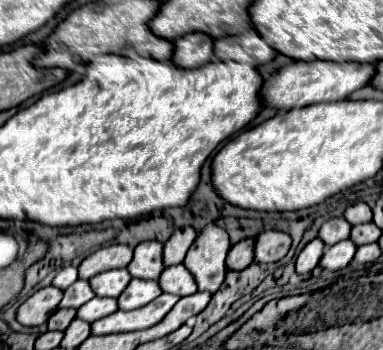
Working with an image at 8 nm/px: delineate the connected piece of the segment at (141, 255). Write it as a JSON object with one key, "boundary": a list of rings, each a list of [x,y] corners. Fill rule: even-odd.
{"boundary":[[[142,242],[134,250],[134,258],[128,264],[128,272],[132,278],[142,278],[142,280],[158,280],[162,274],[164,264],[162,264],[162,244],[160,242]]]}

